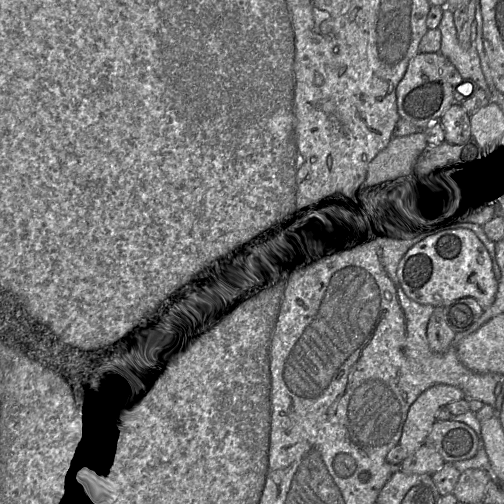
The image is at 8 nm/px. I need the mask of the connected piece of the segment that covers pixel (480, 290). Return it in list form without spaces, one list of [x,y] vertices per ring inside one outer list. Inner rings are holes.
[[[463,228],[435,229],[423,237],[402,258],[398,278],[410,299],[434,307],[472,297],[485,310],[494,303],[498,290],[487,248],[474,232]]]

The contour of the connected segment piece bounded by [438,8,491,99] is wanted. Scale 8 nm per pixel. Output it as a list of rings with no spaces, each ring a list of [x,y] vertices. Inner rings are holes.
[[[443,8],[443,16],[438,26],[442,36],[439,53],[454,65],[462,79],[476,82],[491,99],[491,92],[482,71],[476,47],[472,45],[466,49],[460,45],[453,16],[452,11]]]

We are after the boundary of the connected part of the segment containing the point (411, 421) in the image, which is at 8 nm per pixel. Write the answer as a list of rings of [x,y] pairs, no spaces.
[[[438,384],[427,389],[415,400],[409,409],[399,443],[404,459],[426,444],[440,408],[465,397],[458,387]]]

